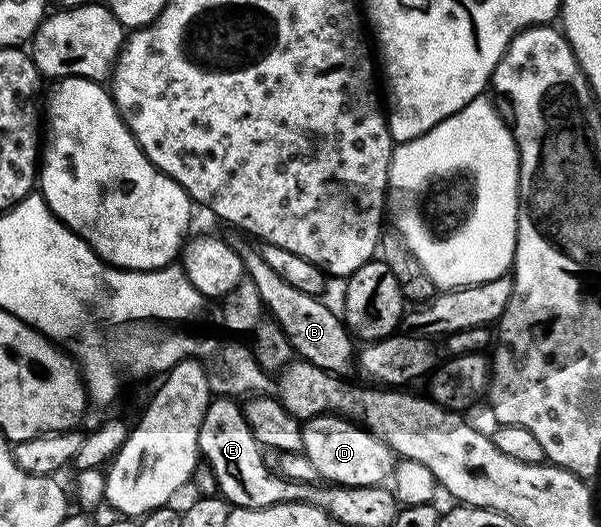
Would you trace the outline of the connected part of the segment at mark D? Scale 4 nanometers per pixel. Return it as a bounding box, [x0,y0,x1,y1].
[302,412,396,486]

